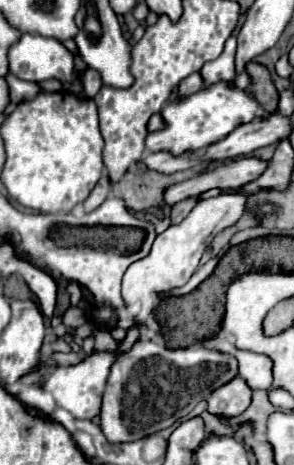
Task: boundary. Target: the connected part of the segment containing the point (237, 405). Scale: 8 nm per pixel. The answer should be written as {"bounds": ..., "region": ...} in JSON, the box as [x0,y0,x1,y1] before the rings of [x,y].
{"bounds":[207,378,251,418],"region":[[[233,378],[233,382],[227,382],[209,396],[207,410],[215,416],[233,418],[239,416],[249,404],[251,404],[251,388],[247,386],[245,380]]]}

